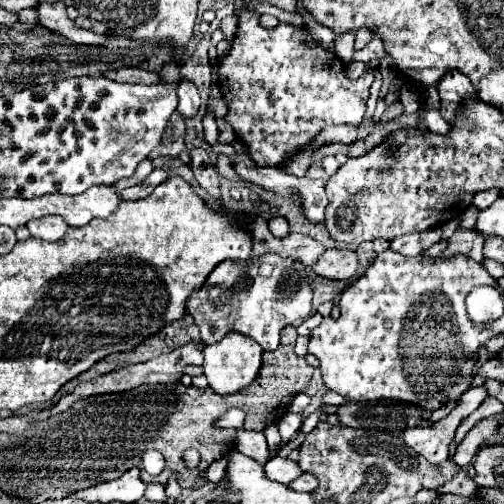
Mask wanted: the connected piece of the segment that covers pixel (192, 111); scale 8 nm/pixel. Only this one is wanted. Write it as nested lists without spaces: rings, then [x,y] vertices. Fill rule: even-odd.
[[[180,77],[178,79],[178,113],[184,117],[196,115],[200,107],[200,95],[196,85],[190,79]]]

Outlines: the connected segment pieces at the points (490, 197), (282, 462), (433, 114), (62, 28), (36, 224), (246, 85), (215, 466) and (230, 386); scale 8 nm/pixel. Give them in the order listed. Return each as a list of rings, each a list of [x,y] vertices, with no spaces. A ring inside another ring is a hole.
[[[488,189],[478,192],[472,200],[472,205],[475,205],[480,210],[489,207],[495,200],[500,197],[500,192],[497,189]]]
[[[272,457],[268,463],[266,463],[266,467],[264,467],[264,471],[266,471],[266,475],[268,475],[268,479],[274,479],[274,481],[278,481],[278,483],[292,483],[294,479],[298,479],[298,475],[302,473],[302,469],[298,467],[298,463],[296,461],[290,461],[290,459],[286,459],[286,457]]]
[[[420,109],[420,117],[432,133],[446,133],[448,131],[448,123],[440,117],[440,113],[436,109]]]
[[[62,1],[38,3],[36,13],[38,13],[38,23],[42,27],[46,27],[58,35],[64,35],[72,43],[78,43],[78,45],[104,45],[106,43],[104,35],[96,35],[94,31],[82,29],[72,19],[68,19],[66,5]]]
[[[50,215],[50,217],[42,217],[42,219],[32,219],[28,223],[28,229],[30,229],[32,237],[44,239],[44,241],[58,241],[58,239],[64,237],[68,225],[66,225],[64,219]]]
[[[244,9],[240,13],[232,47],[218,61],[218,87],[228,105],[224,119],[234,129],[236,137],[248,145],[250,159],[262,167],[278,167],[286,163],[298,149],[302,149],[328,125],[360,125],[364,121],[372,83],[374,75],[368,71],[358,79],[350,79],[346,75],[346,65],[332,51],[316,43],[306,27],[296,27],[290,23],[278,23],[272,29],[262,27],[260,15],[252,9]]]
[[[230,454],[212,462],[208,469],[205,471],[203,476],[204,483],[218,482],[222,479],[225,474],[225,469],[228,463],[228,457]]]
[[[242,333],[224,335],[222,341],[212,343],[204,349],[204,375],[208,379],[208,385],[220,395],[238,393],[256,379],[262,365],[262,353],[262,347]]]

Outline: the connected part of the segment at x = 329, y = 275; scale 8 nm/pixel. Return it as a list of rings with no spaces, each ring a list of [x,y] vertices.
[[[326,249],[312,271],[326,279],[348,281],[358,271],[358,253],[354,249]]]

